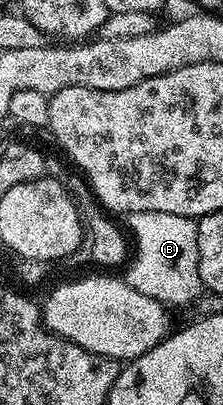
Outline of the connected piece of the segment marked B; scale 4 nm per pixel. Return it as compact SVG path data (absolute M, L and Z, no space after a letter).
M155 210L128 213L127 220L127 232L131 237L131 259L124 269L124 280L139 290L139 294L155 298L166 306L191 303L203 292L199 278L197 220L192 216L163 214Z

